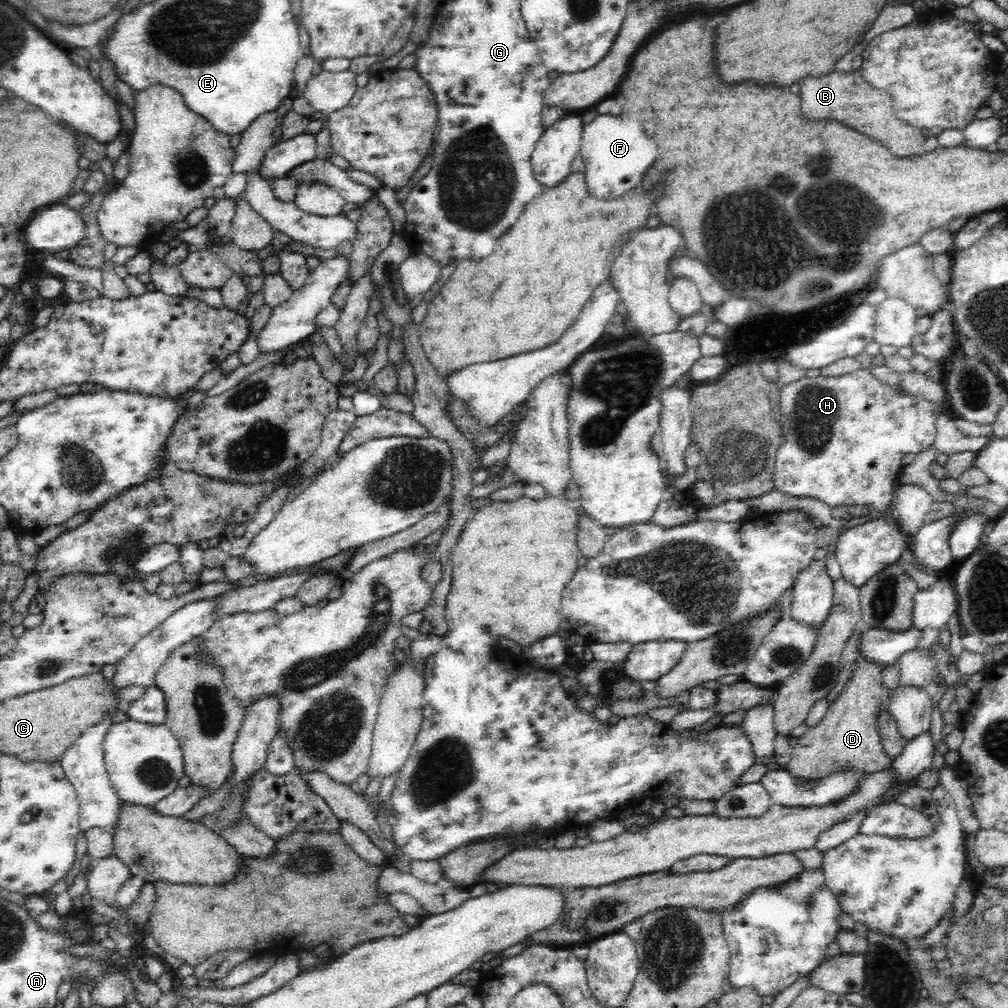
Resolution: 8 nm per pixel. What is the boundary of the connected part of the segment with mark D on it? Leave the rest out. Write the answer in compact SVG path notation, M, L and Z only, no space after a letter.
M859 655L856 667L843 690L829 705L822 722L809 728L792 749L785 769L797 780L818 780L836 770L859 770L862 774L880 772L891 766L892 760L883 751L878 718L883 709L889 708L892 690L884 684L882 668Z

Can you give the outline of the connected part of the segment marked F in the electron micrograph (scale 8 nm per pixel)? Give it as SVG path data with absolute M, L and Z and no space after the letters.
M602 114L596 116L592 122L588 122L584 126L582 140L580 140L579 156L584 160L586 179L586 187L590 191L592 197L596 199L618 198L628 190L634 189L639 182L642 182L646 170L652 166L652 162L656 160L656 148L650 136L646 136L646 132L642 130L643 126L639 120L632 120L621 116L611 116Z

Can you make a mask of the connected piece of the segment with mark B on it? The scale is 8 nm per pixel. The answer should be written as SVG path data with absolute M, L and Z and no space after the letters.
M832 72L832 74L824 74L824 76L808 76L808 78L804 78L804 82L802 82L802 112L804 112L807 120L816 122L836 120L884 144L890 149L890 153L897 158L907 158L928 153L926 149L924 149L927 139L923 136L923 133L918 128L896 118L894 112L892 112L892 100L892 96L890 96L886 90L876 90L872 88L872 86L864 80L860 72L848 72L848 74Z

